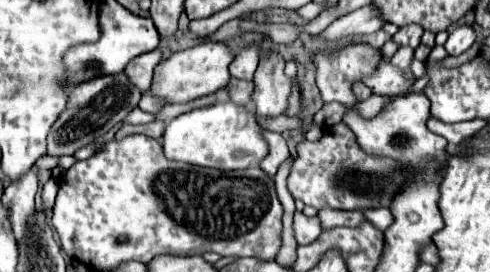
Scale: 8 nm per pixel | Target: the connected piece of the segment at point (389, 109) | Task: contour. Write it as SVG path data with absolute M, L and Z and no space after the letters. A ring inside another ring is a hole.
M414 93L410 97L396 97L390 105L386 105L374 119L364 119L354 111L344 115L344 123L352 129L360 147L372 155L386 155L398 161L404 161L412 167L412 163L420 163L426 155L444 157L446 139L434 135L426 129L426 121L430 117L430 99L424 93Z

